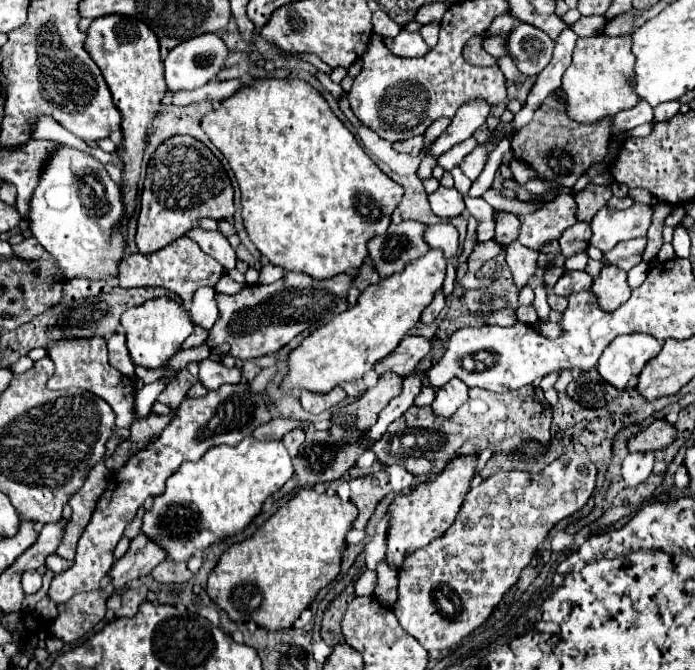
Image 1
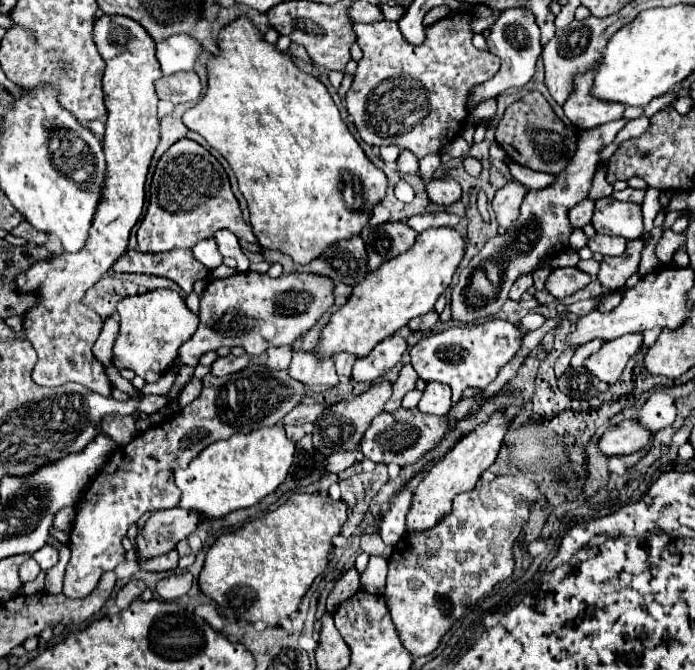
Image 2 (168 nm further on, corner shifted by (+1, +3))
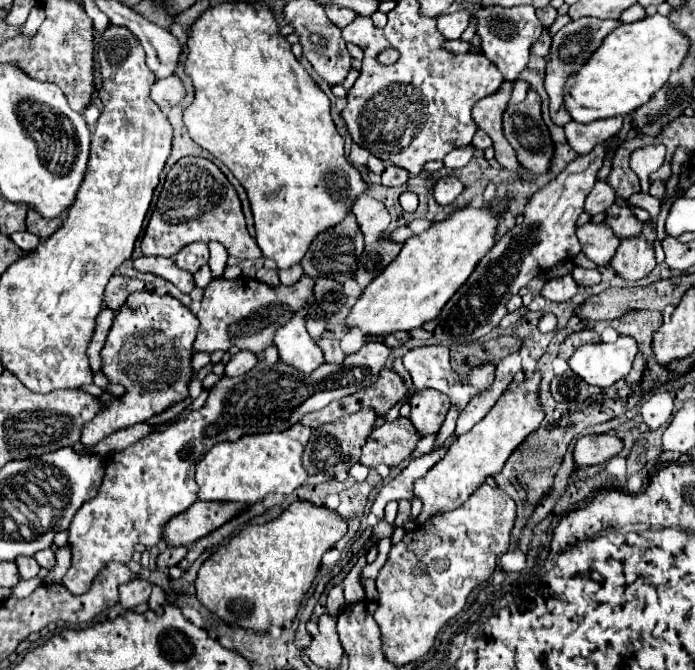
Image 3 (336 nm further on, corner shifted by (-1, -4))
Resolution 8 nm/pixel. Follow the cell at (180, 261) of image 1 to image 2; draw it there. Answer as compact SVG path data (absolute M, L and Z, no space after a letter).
M172 249L170 253L142 253L126 251L112 267L116 273L150 273L172 279L190 293L198 279L204 279L210 271L198 263L190 249Z

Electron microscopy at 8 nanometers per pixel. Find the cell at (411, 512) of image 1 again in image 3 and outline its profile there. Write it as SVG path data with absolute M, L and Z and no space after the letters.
M530 372L512 392L506 390L502 398L492 406L492 410L470 432L454 440L446 456L434 468L430 468L430 472L424 478L414 482L414 494L422 500L418 524L430 520L438 512L450 512L464 504L464 500L468 500L468 496L480 484L484 484L488 476L494 476L502 470L504 462L514 452L514 448L540 426L544 412L538 402L538 382L540 374Z

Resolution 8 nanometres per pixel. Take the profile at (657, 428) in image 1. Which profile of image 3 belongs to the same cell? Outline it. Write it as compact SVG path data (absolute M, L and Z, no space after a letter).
M614 434L584 436L576 442L574 460L578 462L578 466L598 466L618 456L622 448L624 448L624 440Z

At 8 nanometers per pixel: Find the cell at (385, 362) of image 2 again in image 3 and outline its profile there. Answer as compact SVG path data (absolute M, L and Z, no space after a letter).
M366 342L356 354L346 356L342 366L324 364L324 368L320 368L320 372L314 372L312 376L304 376L302 372L296 372L296 368L288 368L282 362L276 362L276 364L258 362L244 376L236 376L236 378L224 376L224 378L220 378L212 386L206 404L200 410L194 410L186 420L166 428L164 432L152 432L146 438L128 446L126 450L114 452L112 456L108 456L106 474L104 474L104 482L100 486L100 492L96 494L94 500L88 500L88 504L84 504L84 508L80 508L80 512L76 512L76 516L70 522L68 546L72 550L72 566L66 572L66 576L62 578L62 584L76 596L86 594L90 590L92 582L96 580L96 576L100 574L100 570L106 568L108 562L128 564L132 560L136 544L144 544L148 548L160 544L162 526L172 516L184 512L186 508L190 508L198 500L198 496L196 496L198 488L196 488L196 482L194 482L194 464L200 458L204 458L204 454L214 444L226 442L226 440L234 442L234 440L238 440L246 434L264 434L264 432L284 432L284 430L288 430L304 414L320 410L320 408L328 406L332 400L338 400L338 398L354 394L362 388L368 388L378 378L380 370L386 366L390 352L392 350L384 342Z

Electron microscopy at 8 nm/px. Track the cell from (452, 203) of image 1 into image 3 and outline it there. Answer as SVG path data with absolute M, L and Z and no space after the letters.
M444 176L444 178L440 178L438 182L436 182L436 186L434 186L434 198L436 198L436 202L440 204L440 206L448 206L448 204L452 204L456 198L458 198L458 194L464 190L464 184L458 180L458 178L454 178L454 176Z

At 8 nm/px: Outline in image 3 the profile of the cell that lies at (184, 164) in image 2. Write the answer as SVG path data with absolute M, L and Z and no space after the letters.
M186 156L178 160L166 174L154 212L148 220L140 248L144 256L176 256L184 246L192 242L222 242L230 256L236 258L262 258L262 250L248 234L242 206L236 190L224 176L224 172L206 158Z

